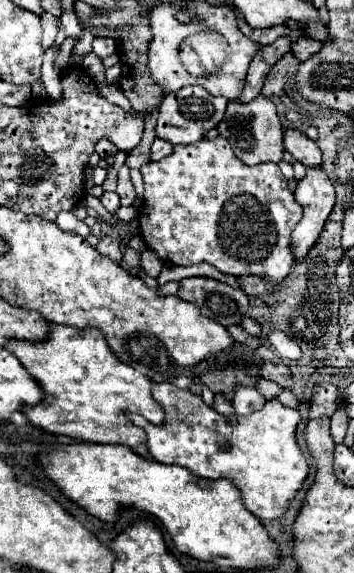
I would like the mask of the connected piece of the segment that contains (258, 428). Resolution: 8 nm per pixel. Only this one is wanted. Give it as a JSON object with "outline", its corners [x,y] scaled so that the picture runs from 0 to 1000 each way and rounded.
{"outline":[[[429,667],[429,691],[463,716],[463,736],[429,740],[401,726],[384,726],[384,743],[395,743],[412,754],[412,782],[424,796],[446,806],[480,806],[508,810],[531,817],[542,827],[576,831],[576,834],[644,834],[678,859],[684,876],[701,894],[712,894],[723,904],[774,908],[791,904],[814,876],[831,869],[836,855],[847,855],[864,827],[870,810],[836,775],[836,743],[847,736],[847,723],[831,712],[802,709],[785,695],[751,698],[746,709],[701,726],[633,726],[610,719],[599,709],[576,705],[571,691],[542,688],[537,681],[508,681],[469,667]]]}

